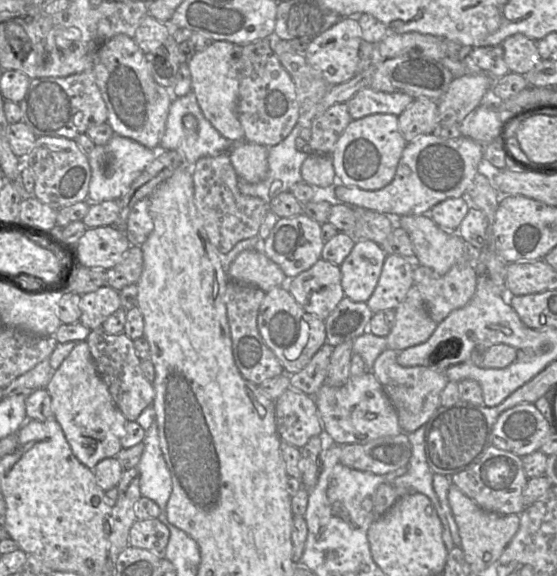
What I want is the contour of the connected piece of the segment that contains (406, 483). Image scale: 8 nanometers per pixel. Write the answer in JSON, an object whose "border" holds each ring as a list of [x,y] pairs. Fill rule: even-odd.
{"border":[[[426,425],[417,430],[407,433],[412,446],[412,454],[407,465],[408,471],[405,475],[397,477],[392,485],[398,488],[417,489],[426,495],[432,502],[443,526],[442,539],[448,551],[455,547],[453,543],[448,520],[443,512],[440,501],[433,488],[433,473],[430,470],[425,453],[425,431]]]}

